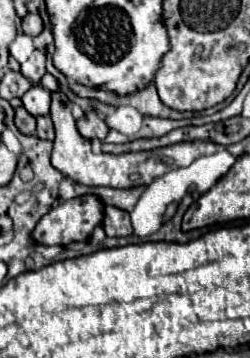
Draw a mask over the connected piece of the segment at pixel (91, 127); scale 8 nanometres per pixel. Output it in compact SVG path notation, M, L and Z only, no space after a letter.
M88 111L82 119L78 119L78 131L86 139L98 137L102 141L108 135L108 125L96 111Z

